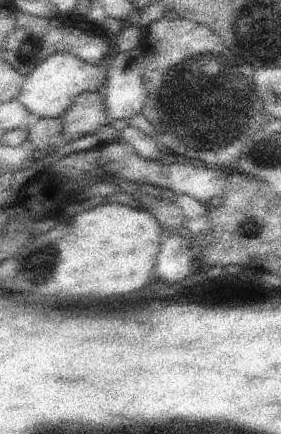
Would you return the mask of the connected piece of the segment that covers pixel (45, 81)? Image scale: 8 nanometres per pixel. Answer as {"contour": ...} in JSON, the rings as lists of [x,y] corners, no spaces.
{"contour":[[[52,53],[48,55],[30,75],[24,77],[18,93],[18,103],[36,117],[60,117],[68,111],[68,107],[78,99],[82,93],[98,93],[104,87],[106,67],[104,65],[90,65],[82,59],[74,57],[72,53]]]}

